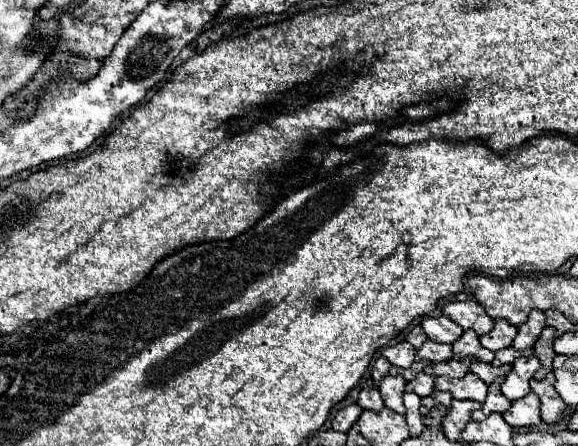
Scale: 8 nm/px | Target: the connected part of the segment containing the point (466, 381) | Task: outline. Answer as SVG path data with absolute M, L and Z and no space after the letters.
M467 373L461 379L453 377L435 377L435 389L437 391L449 391L455 399L471 399L471 401L485 401L487 385L473 373Z

